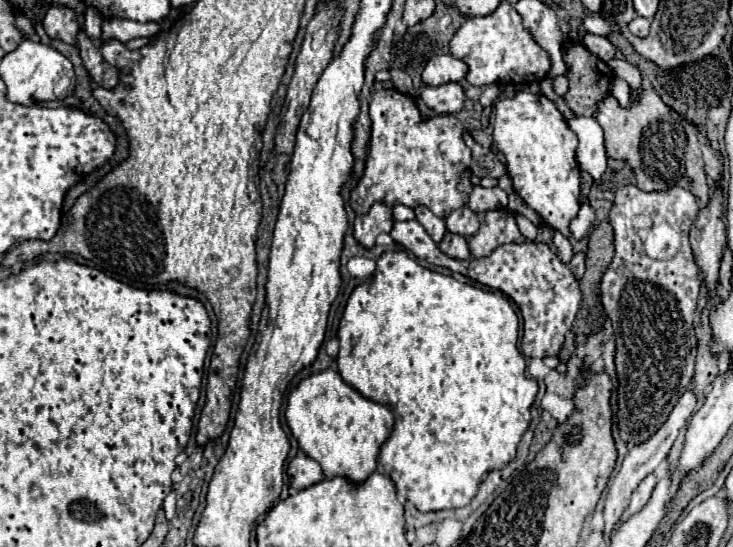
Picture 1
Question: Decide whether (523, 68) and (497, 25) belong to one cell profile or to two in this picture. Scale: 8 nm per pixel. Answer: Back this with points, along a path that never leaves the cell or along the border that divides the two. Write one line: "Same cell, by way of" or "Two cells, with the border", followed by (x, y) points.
Same cell, by way of (508, 47), (510, 37)

